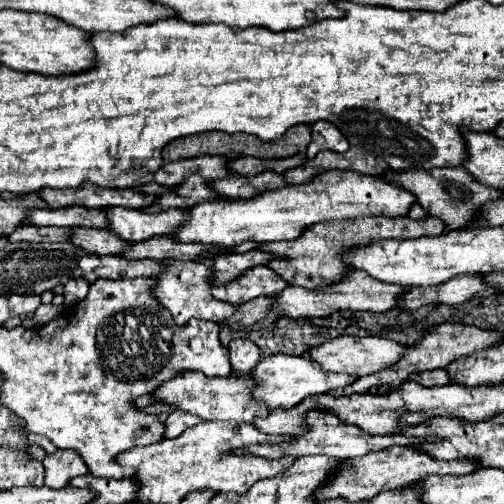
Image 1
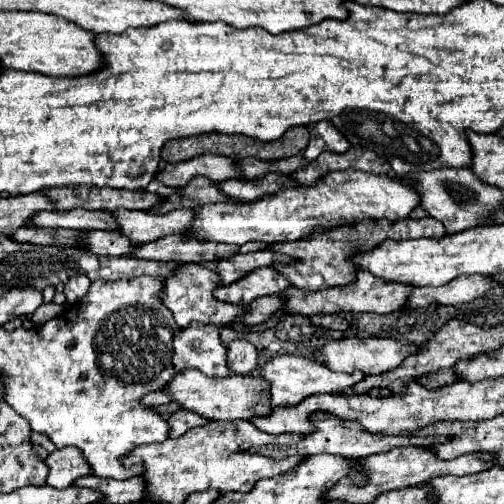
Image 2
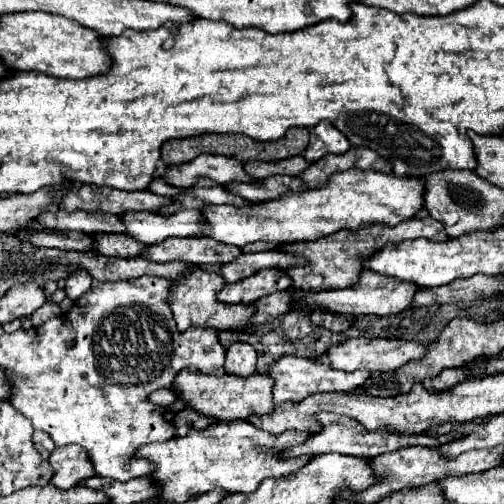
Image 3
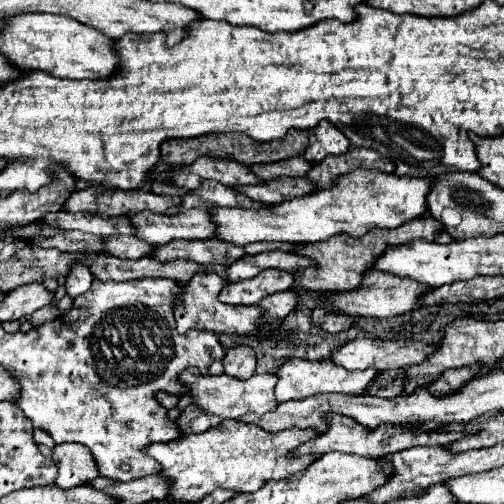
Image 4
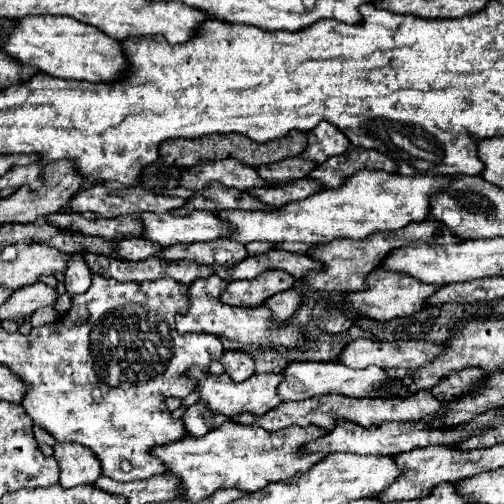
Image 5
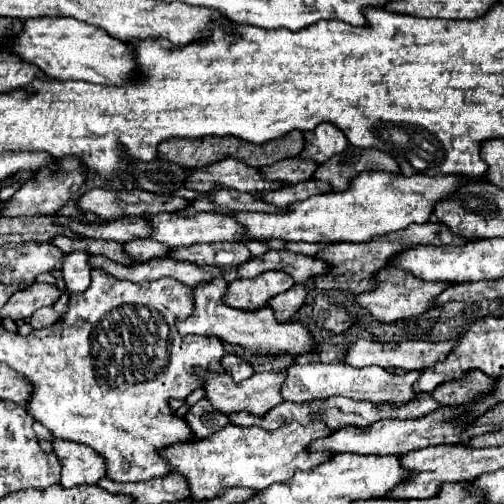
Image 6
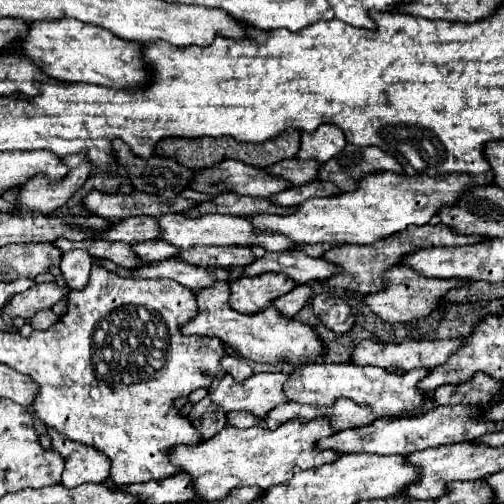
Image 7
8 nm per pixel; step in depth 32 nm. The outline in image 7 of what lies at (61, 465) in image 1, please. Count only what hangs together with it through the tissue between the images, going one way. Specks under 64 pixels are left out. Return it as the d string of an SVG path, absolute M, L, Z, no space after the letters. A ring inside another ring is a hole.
M48 428L48 434L52 438L52 448L58 450L66 462L62 474L62 484L66 488L74 488L84 482L106 482L110 478L110 460L104 456L104 452L72 442L54 428Z

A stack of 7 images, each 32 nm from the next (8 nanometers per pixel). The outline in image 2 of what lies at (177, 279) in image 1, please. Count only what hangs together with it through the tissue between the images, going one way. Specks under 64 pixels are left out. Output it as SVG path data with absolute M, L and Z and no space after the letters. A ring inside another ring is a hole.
M182 264L172 276L168 276L164 286L164 304L172 310L178 328L186 328L192 320L202 324L214 324L218 328L232 326L234 322L238 322L246 314L246 308L240 304L236 306L216 300L214 290L220 286L222 286L220 276L214 270L204 268L202 264Z

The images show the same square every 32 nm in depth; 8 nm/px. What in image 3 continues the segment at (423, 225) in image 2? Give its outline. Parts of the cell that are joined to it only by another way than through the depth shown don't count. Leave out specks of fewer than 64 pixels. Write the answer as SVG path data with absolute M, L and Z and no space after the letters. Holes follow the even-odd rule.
M430 216L400 222L396 228L380 228L376 224L372 228L364 228L364 232L360 232L360 236L352 236L350 232L336 232L336 236L326 236L326 240L314 240L314 242L286 246L286 252L292 252L294 256L302 256L302 258L306 258L310 262L308 266L290 268L288 274L292 276L294 286L298 290L320 292L320 290L352 288L354 284L358 284L360 272L364 270L364 260L368 260L384 244L388 244L388 242L400 244L404 240L416 240L416 238L428 238L432 242L446 242L448 234L444 230L444 224L440 224L438 220L434 220Z

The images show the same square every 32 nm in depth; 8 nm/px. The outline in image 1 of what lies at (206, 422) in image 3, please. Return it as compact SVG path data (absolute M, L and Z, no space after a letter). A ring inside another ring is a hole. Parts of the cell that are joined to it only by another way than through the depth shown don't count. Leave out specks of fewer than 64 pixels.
M176 410L168 416L166 420L166 438L176 438L180 436L186 428L192 428L200 424L200 420L194 416L194 414L188 414L188 412L182 412L182 410Z

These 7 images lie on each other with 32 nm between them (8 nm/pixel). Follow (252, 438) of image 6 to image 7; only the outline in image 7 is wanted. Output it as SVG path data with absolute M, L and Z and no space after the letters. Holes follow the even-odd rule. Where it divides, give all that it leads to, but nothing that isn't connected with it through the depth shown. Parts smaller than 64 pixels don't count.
M324 414L308 422L292 418L276 430L266 430L262 426L252 426L246 430L226 426L214 438L196 446L176 446L170 452L170 460L176 462L182 472L188 472L192 480L196 480L196 492L200 492L200 500L214 502L226 498L234 488L260 486L262 490L268 490L270 486L290 482L294 470L308 470L334 462L340 456L336 450L318 450L316 446L320 438L332 434L334 428L330 426L330 418Z

